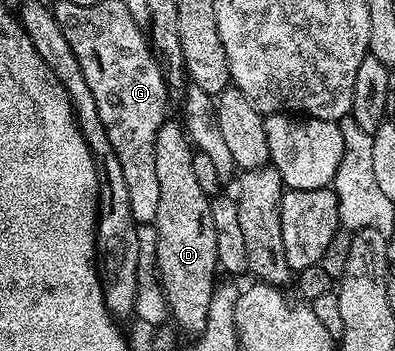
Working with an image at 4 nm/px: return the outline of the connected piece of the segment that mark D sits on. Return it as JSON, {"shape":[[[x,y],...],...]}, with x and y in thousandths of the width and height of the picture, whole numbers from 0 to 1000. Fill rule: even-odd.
{"shape":[[[438,336],[413,342],[395,382],[395,499],[405,530],[405,578],[385,641],[400,672],[390,755],[400,769],[400,801],[410,809],[410,835],[438,920],[463,949],[506,952],[527,917],[527,883],[547,818],[542,783],[554,783],[557,766],[547,724],[547,644],[537,644],[534,561],[522,558],[516,541],[506,541],[501,527],[496,493],[486,476],[491,439],[494,425],[484,413],[481,390],[471,385],[468,362],[453,345],[448,353]]]}

